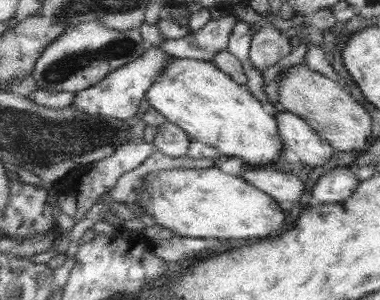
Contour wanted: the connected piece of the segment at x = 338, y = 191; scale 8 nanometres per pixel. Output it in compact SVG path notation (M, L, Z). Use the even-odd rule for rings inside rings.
M335 167L317 178L311 196L320 203L339 202L351 196L358 181L350 167Z

